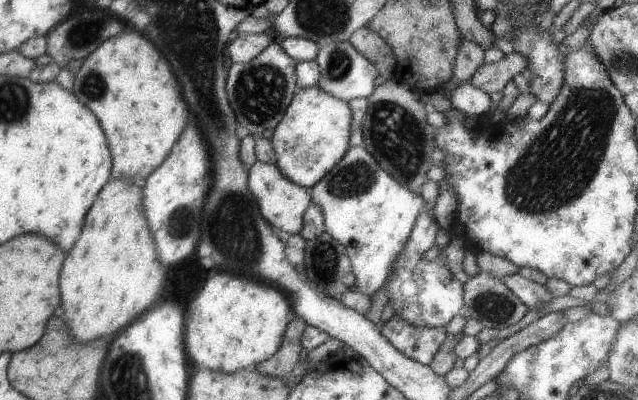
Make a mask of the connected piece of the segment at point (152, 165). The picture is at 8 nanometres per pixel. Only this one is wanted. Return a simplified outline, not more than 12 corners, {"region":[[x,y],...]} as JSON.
{"region":[[133,30],[72,92],[97,114],[111,178],[142,187],[189,120],[169,62]]}

